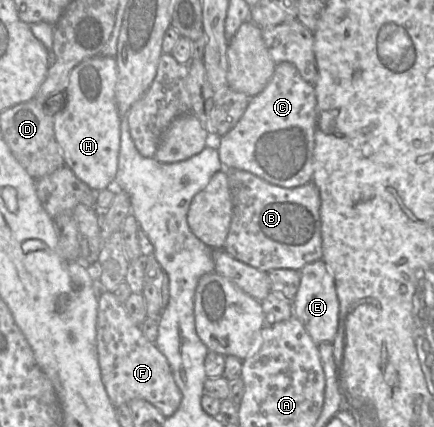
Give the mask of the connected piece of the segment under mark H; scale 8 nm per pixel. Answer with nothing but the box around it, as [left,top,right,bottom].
[54,56,121,191]

